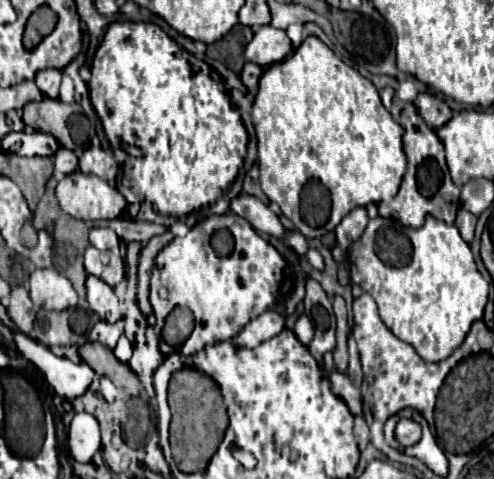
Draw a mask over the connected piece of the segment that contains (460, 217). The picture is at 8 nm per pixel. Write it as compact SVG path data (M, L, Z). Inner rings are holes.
M459 208L459 210L457 210L455 226L457 226L457 230L461 232L461 238L463 238L465 242L471 242L471 240L473 240L475 222L477 222L477 218L475 218L471 212L465 212L463 208Z

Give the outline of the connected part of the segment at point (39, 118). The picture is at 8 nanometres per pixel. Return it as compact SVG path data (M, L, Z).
M43 98L41 102L29 102L23 108L23 122L39 132L49 132L65 148L75 150L77 144L69 132L69 116L81 108L77 102L65 104L55 98Z

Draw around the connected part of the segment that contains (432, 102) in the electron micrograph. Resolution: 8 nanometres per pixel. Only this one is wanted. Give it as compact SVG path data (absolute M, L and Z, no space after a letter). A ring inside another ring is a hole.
M425 92L425 94L419 94L419 98L415 100L415 104L417 104L421 116L425 118L425 122L427 122L433 130L441 128L441 126L443 126L445 122L449 122L451 116L453 116L453 112L451 112L451 108L445 104L445 100L441 100L441 98L433 96L433 94L427 94L427 92Z

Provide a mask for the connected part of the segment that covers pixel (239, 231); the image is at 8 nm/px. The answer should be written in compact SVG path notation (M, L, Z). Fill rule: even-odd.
M235 214L213 216L189 230L183 238L173 238L155 260L151 276L151 306L157 318L157 332L165 316L175 306L185 304L193 310L197 328L181 348L183 356L191 356L207 344L235 338L243 326L275 304L285 272L281 254L263 240L245 218ZM219 234L213 248L211 238Z

